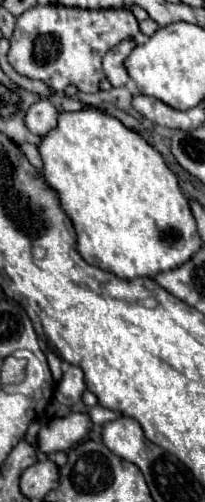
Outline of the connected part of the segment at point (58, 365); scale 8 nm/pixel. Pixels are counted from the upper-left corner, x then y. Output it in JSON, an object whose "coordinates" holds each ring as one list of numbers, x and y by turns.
{"coordinates":[[48,351,46,357,48,357,48,365,50,365,50,369,52,369,52,377,54,377,56,381,60,381,60,379,62,379,62,361,60,361,60,357,54,355,52,351]]}

